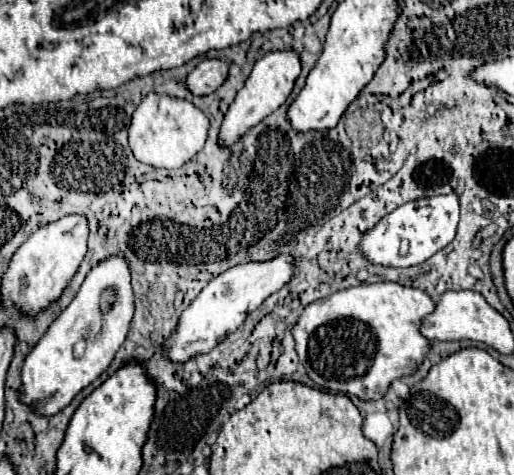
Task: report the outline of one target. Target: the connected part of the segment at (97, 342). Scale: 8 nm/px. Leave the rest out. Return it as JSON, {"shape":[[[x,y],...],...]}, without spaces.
{"shape":[[[111,255],[99,261],[85,277],[71,305],[51,323],[41,341],[25,357],[21,369],[21,401],[33,405],[43,415],[55,415],[71,399],[95,381],[111,363],[125,341],[133,317],[133,291],[129,261]]]}

